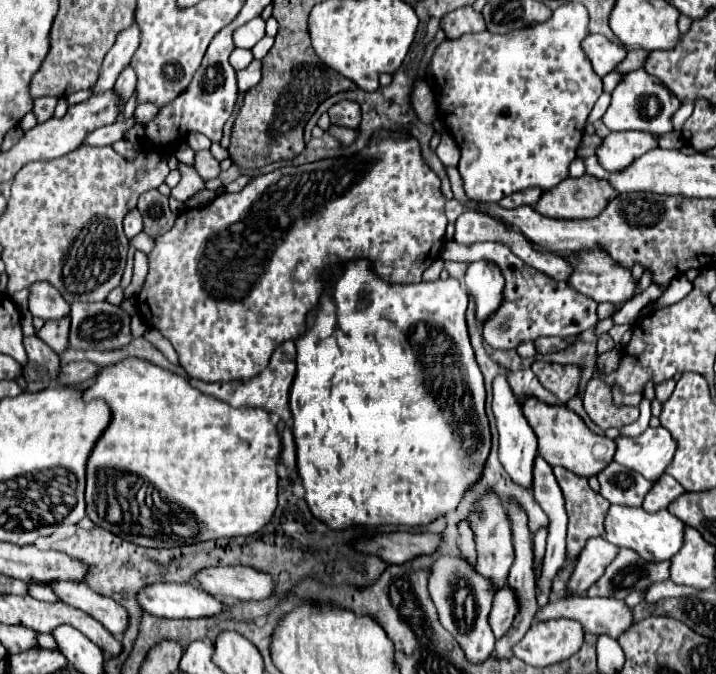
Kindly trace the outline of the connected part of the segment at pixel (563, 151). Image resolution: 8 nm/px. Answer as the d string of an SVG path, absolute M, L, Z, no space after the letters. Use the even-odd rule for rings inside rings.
M568 2L564 6L560 6L558 10L554 10L552 18L522 30L512 30L510 34L490 34L490 32L482 32L482 34L462 34L462 38L444 38L434 54L432 60L428 64L426 74L432 78L434 82L434 98L438 104L438 114L440 114L440 122L448 128L448 134L456 140L456 144L460 146L460 176L464 180L464 190L466 196L470 200L478 200L478 202L500 202L504 196L510 196L518 190L526 190L530 186L538 186L542 190L550 190L556 184L560 184L566 176L568 176L568 164L576 158L576 148L578 142L584 134L584 122L592 110L592 106L596 104L598 96L602 94L602 80L600 76L592 70L588 56L584 54L580 42L584 40L584 36L588 34L588 10L582 4L574 4Z

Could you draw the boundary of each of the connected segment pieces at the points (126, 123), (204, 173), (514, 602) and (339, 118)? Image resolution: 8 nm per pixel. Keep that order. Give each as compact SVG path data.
M134 116L126 118L126 120L116 120L114 124L102 126L98 130L94 130L92 134L88 134L84 142L92 144L92 146L108 146L108 144L114 144L114 142L122 140L122 134L126 134L132 126L136 126Z
M198 150L198 152L196 152L196 156L194 156L194 168L196 168L196 172L198 172L204 180L216 178L218 172L220 172L220 164L218 164L218 160L210 154L210 150Z
M506 584L502 590L496 592L494 606L490 612L490 626L496 638L500 638L510 628L516 614L518 614L518 598L514 590L510 590L510 586Z
M352 100L336 102L334 106L330 106L328 114L330 114L332 124L346 126L346 128L358 128L360 122L362 122L360 106L358 106L358 102L352 102Z

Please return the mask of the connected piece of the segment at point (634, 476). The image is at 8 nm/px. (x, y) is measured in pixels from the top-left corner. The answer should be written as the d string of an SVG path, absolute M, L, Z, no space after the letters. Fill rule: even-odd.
M610 462L606 470L598 474L598 482L600 482L600 494L610 504L624 504L624 506L640 506L644 496L654 486L654 482L646 480L642 474L618 462Z

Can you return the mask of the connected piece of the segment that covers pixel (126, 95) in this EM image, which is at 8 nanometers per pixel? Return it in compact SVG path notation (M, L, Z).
M128 66L128 68L122 70L122 74L118 76L116 86L114 86L114 92L118 94L118 110L120 110L120 114L124 112L124 106L130 100L130 96L134 94L134 86L136 86L136 74Z

